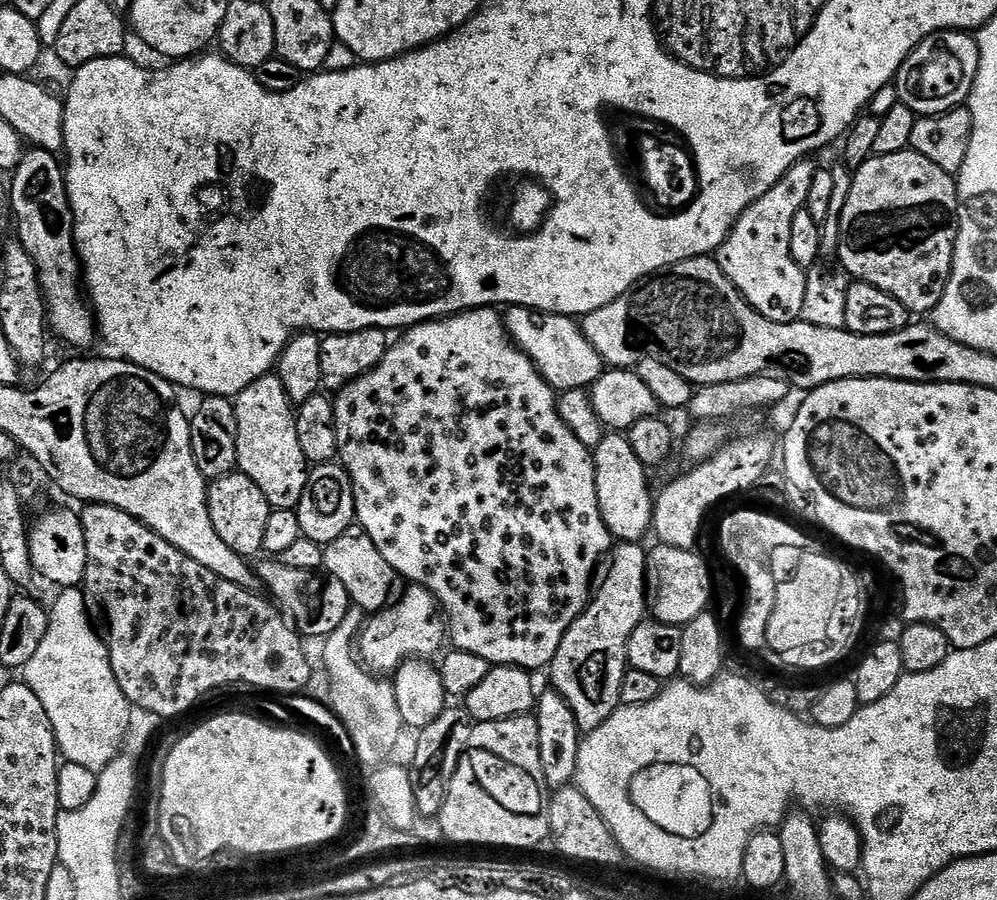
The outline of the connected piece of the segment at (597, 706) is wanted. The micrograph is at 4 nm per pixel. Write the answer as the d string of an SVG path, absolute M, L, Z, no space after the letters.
M620 542L613 547L604 581L599 581L588 607L566 630L566 638L562 638L562 646L552 659L551 687L570 702L581 733L602 726L621 707L622 678L630 667L628 639L649 611L647 556L643 543Z

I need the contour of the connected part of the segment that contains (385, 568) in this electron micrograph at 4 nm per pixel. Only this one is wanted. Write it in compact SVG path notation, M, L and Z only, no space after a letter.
M353 526L346 530L334 542L323 545L324 567L323 571L327 575L338 578L342 586L346 586L346 594L365 614L375 614L387 608L393 599L392 587L398 584L396 571L382 558L378 546L374 546L374 541L370 539L370 534L359 526Z

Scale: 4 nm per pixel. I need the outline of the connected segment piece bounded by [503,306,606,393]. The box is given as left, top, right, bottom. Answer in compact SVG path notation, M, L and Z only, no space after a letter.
M519 306L509 307L503 317L508 334L517 348L521 348L532 359L540 371L540 377L557 393L579 388L591 389L592 383L605 372L604 359L598 350L594 350L594 346L590 346L583 327L573 317L537 312L534 308Z

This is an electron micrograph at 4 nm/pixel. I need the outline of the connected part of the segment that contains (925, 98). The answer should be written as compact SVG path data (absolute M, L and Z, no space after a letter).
M949 30L930 34L909 54L906 62L902 62L902 66L898 70L894 83L898 90L900 103L910 106L910 110L914 110L917 117L941 116L944 112L967 105L968 96L976 81L979 65L978 42L971 31Z

